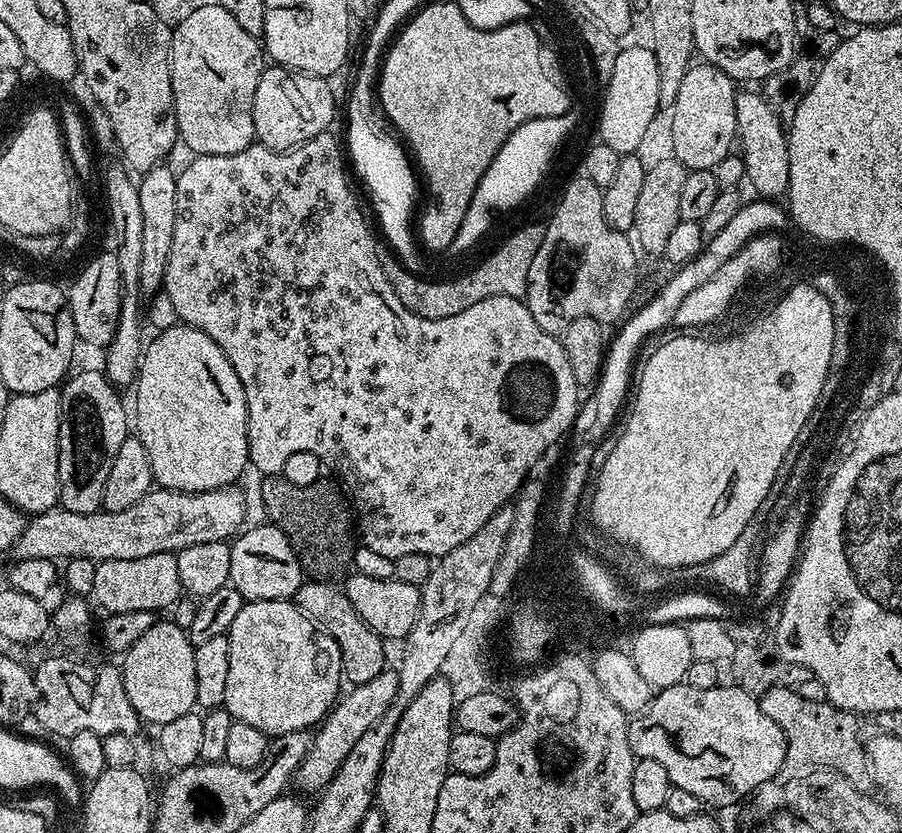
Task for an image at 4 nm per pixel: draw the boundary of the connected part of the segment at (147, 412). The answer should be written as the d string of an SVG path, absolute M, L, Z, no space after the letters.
M178 323L175 328L157 331L152 340L147 341L140 358L140 371L136 377L134 391L136 391L136 412L134 408L134 432L140 437L142 446L146 446L146 454L150 454L153 481L159 487L174 492L209 492L215 488L227 488L237 483L236 479L249 467L248 459L248 411L246 410L246 394L242 390L242 382L238 382L238 374L234 366L222 354L222 350L206 334L197 328L190 328L186 324Z

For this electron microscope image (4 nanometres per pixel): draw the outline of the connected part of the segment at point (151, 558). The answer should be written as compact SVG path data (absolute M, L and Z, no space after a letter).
M171 552L146 554L146 558L101 560L94 570L91 599L97 600L108 614L130 614L134 610L160 614L163 608L171 609L181 596L178 562Z

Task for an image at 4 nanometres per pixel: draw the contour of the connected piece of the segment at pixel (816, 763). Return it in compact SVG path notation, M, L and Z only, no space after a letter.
M771 688L759 697L762 714L770 718L782 730L786 738L786 758L782 762L782 770L778 777L781 785L790 782L790 778L798 778L813 770L826 769L842 774L855 788L864 788L870 780L870 761L865 741L860 741L860 728L856 725L857 717L850 712L842 712L827 700L810 702L810 698L802 698L796 688Z

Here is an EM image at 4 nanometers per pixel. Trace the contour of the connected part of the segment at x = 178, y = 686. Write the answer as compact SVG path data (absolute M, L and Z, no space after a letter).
M161 619L130 650L123 653L122 671L126 695L130 697L130 706L140 715L145 725L159 726L179 718L181 714L193 711L197 707L196 682L194 674L194 654L192 639L187 631L172 623L171 619Z

